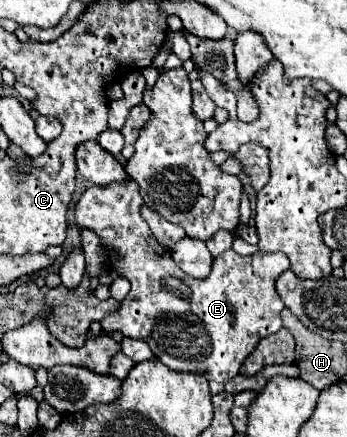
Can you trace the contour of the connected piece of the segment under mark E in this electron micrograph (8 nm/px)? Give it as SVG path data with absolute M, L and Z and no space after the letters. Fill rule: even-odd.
M129 180L129 184L113 184L113 188L87 188L75 208L75 224L79 232L85 228L95 232L101 240L101 246L109 254L111 268L131 282L129 296L119 304L115 312L109 312L101 320L101 328L107 334L117 330L123 336L145 340L155 358L175 372L189 372L203 376L205 380L225 382L239 372L245 358L265 336L281 330L281 310L285 306L277 296L275 280L285 270L289 270L289 260L281 252L255 252L253 256L241 256L229 250L213 260L213 270L205 280L191 278L181 272L177 264L173 264L169 250L157 242L141 216L141 204L143 200L139 196L137 182Z

